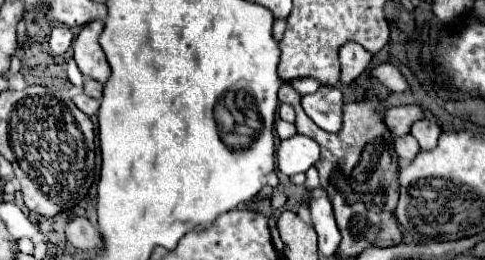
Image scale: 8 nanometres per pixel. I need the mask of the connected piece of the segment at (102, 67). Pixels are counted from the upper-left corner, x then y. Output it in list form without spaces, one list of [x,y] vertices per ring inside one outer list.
[[[90,21],[88,25],[82,27],[80,35],[74,41],[74,59],[78,63],[78,69],[100,83],[104,83],[110,77],[110,65],[98,43],[102,29],[104,29],[102,21]]]

